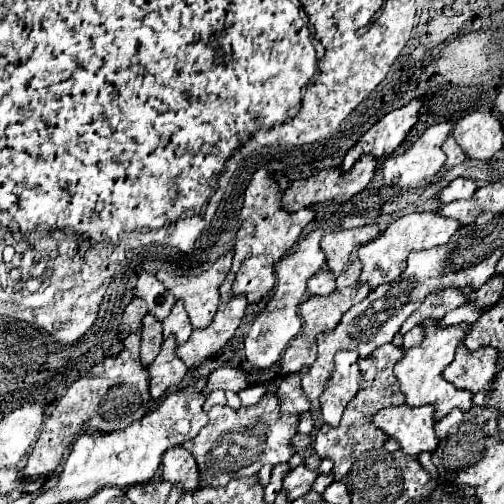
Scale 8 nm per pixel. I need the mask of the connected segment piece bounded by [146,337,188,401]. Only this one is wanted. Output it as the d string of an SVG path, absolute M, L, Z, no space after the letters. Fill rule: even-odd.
M168 337L162 343L162 349L156 355L154 363L150 363L146 369L150 375L150 395L154 401L158 401L166 391L176 387L188 371L186 365L176 357L174 349L176 349L176 341L174 337Z

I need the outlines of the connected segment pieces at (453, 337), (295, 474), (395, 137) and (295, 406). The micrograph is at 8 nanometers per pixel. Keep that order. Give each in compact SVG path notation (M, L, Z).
M466 323L452 325L452 327L428 327L426 339L422 341L422 345L404 351L402 361L396 365L396 377L400 381L400 391L406 397L406 405L418 407L418 405L430 403L430 405L434 405L436 419L442 419L452 409L468 411L472 407L472 393L458 391L452 383L444 381L444 377L442 377L442 371L446 369L446 365L452 363L454 351L458 345L462 345L466 333L468 333Z
M298 465L292 471L288 471L282 479L282 493L286 495L288 503L308 493L318 475L320 475L318 471L308 471L304 465Z
M414 99L410 101L410 105L396 109L388 115L384 115L372 129L368 129L358 143L346 153L340 171L346 173L352 169L352 165L362 157L362 155L374 155L374 159L382 159L388 157L396 151L396 147L404 141L404 137L408 135L408 131L412 129L412 125L416 123L416 115L420 111L422 101Z
M302 373L286 375L276 391L276 397L280 399L280 411L282 413L304 413L310 407L310 401L306 399L302 387L300 387Z

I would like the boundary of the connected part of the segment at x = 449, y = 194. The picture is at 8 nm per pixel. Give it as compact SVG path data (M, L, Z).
M458 177L446 189L442 189L440 201L450 203L450 201L458 201L458 199L470 199L470 197L474 197L476 189L478 189L478 183L474 179Z

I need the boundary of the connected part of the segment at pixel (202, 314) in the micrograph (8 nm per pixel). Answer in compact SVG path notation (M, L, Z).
M234 247L226 251L222 259L218 259L226 267L210 267L200 275L174 275L162 269L156 273L158 281L164 283L164 287L184 303L194 329L204 329L214 319L220 301L218 287L222 285L222 281L230 271L232 255L234 255Z

